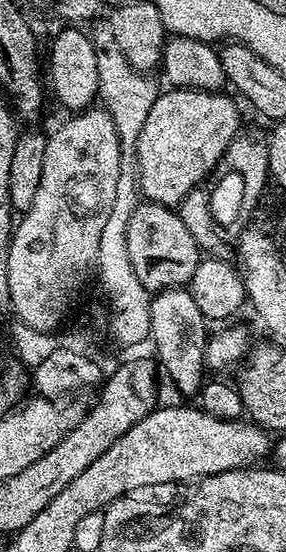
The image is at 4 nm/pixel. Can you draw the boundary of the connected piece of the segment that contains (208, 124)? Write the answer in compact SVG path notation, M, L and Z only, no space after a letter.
M169 87L168 92L161 91L156 97L154 106L150 106L150 114L146 114L146 122L142 122L142 134L138 134L138 142L136 143L136 175L138 177L138 192L145 201L153 204L166 204L169 206L178 206L182 203L191 191L201 187L202 181L207 178L208 172L212 172L221 163L224 151L230 146L230 142L241 131L240 112L236 109L236 104L230 97L224 96L223 91L219 92L203 92L202 90L194 90L193 88L173 88Z

